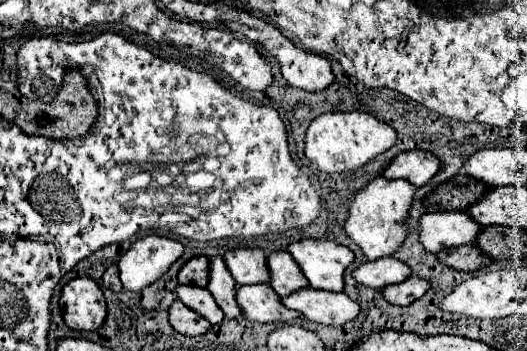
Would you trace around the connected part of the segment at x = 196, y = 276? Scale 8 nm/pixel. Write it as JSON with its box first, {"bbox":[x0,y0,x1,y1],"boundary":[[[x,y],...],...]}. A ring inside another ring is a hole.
{"bbox":[178,256,208,286],"boundary":[[[194,256],[190,258],[178,272],[180,284],[190,286],[206,286],[208,284],[208,262],[206,256]]]}

